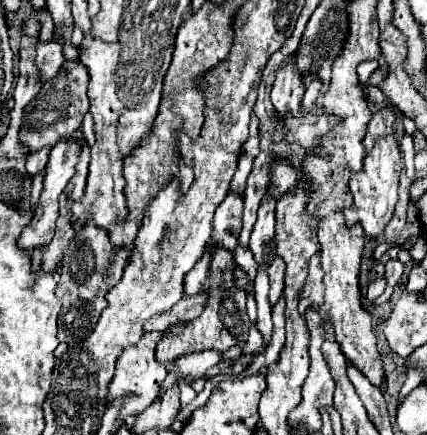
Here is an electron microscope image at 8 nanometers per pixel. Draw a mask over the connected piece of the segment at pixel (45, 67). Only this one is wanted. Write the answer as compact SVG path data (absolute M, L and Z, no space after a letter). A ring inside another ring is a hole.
M54 36L48 40L48 42L40 42L38 46L38 54L36 54L36 62L38 62L38 68L42 70L44 74L44 80L50 80L56 76L58 68L62 66L64 62L64 56L62 56L62 42Z

